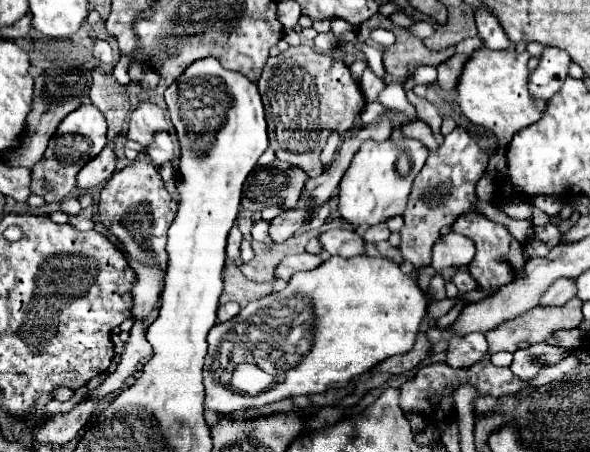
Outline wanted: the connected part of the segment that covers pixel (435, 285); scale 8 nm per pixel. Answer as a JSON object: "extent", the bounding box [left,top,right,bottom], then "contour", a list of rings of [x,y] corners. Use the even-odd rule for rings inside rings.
{"extent":[427,275,445,299],"contour":[[[437,275],[437,277],[431,279],[427,295],[435,297],[435,299],[445,299],[445,279],[441,275]]]}

